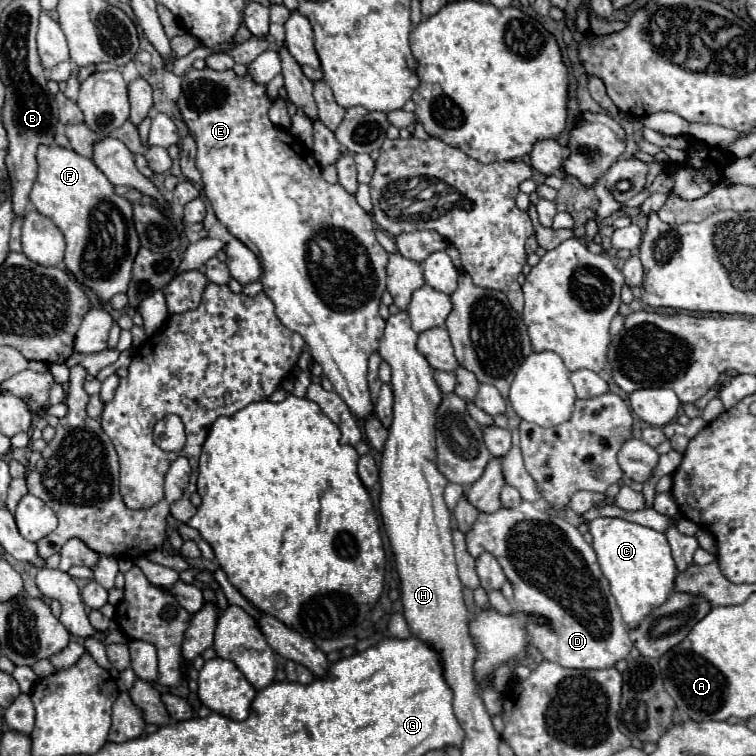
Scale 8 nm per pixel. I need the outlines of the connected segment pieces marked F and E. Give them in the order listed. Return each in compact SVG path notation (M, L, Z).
M41 145L37 159L39 175L29 199L65 235L65 267L69 273L97 293L99 301L109 303L113 295L127 291L133 277L133 259L141 247L133 225L133 207L127 199L115 195L113 185L91 159L81 157L73 149Z
M205 67L203 71L191 69L183 77L183 95L179 99L179 111L181 111L181 117L187 123L189 131L197 139L197 169L203 175L205 195L211 201L211 207L213 207L217 219L227 227L227 231L235 239L239 239L243 245L247 245L259 257L261 269L263 269L263 273L261 273L263 293L275 303L275 313L277 313L279 321L305 339L305 343L311 349L313 359L323 367L323 375L333 383L335 393L341 395L341 399L347 403L351 413L357 419L367 419L367 417L371 417L375 413L375 407L373 407L373 401L371 401L371 395L369 395L369 385L367 385L367 359L369 359L371 353L377 351L379 339L381 339L383 329L385 329L385 321L379 315L379 303L381 303L381 295L385 291L385 269L387 269L387 263L389 263L389 253L375 239L375 223L373 223L371 215L367 215L367 211L359 207L355 197L349 195L339 183L335 183L335 185L327 183L321 177L321 169L319 169L317 161L313 159L313 153L309 153L285 129L279 129L269 121L267 113L269 113L271 105L273 105L273 101L267 99L263 85L257 85L249 75L245 75L245 77L235 75L231 69L229 71L213 71L209 67Z

